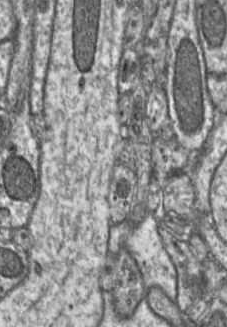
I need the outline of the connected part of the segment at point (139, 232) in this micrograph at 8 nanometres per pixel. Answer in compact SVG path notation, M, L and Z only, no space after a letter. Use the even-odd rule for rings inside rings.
M147 213L142 222L132 225L128 220L111 224L109 229L108 253L117 255L121 248L126 248L136 261L141 272L145 295L153 286L160 287L168 298L176 303L177 272L175 265L166 251L158 231L159 219L153 213Z

